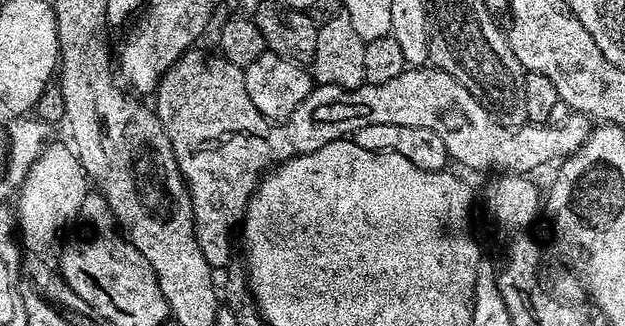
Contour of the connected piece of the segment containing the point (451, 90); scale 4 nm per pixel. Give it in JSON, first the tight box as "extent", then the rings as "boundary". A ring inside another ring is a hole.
{"extent":[155,47,591,271],"boundary":[[[192,47],[186,50],[173,67],[162,75],[155,90],[155,112],[171,139],[175,159],[193,200],[193,223],[197,227],[197,242],[207,263],[217,271],[221,271],[233,253],[233,232],[236,229],[238,232],[238,226],[244,222],[249,201],[266,172],[292,157],[319,151],[319,147],[327,147],[327,143],[352,138],[359,127],[394,125],[423,127],[427,131],[435,131],[435,135],[443,139],[443,147],[454,162],[457,160],[469,169],[497,169],[493,171],[501,175],[533,175],[536,169],[541,169],[552,161],[560,163],[579,151],[579,147],[583,147],[591,130],[590,118],[574,112],[570,112],[569,117],[563,118],[558,125],[503,125],[487,111],[487,107],[483,107],[483,103],[479,103],[479,99],[475,99],[475,95],[471,95],[471,91],[467,91],[467,87],[463,87],[463,83],[459,83],[459,79],[447,75],[447,71],[432,67],[406,67],[388,83],[364,84],[358,89],[317,85],[283,123],[274,123],[263,116],[255,103],[251,103],[251,95],[247,95],[244,69],[235,67],[235,63],[224,59],[208,61],[198,49]]]}

